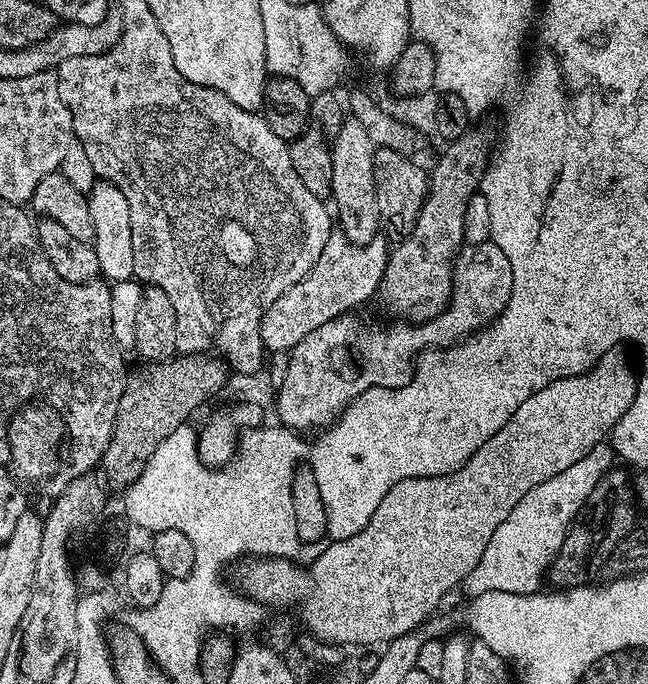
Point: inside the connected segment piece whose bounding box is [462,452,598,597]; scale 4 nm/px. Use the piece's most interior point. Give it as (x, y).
(516, 560)

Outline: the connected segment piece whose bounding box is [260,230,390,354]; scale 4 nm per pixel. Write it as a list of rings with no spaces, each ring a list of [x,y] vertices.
[[[339,230],[333,231],[332,237],[326,242],[326,246],[322,246],[322,254],[318,254],[318,262],[314,262],[314,266],[309,270],[307,276],[294,286],[290,286],[290,290],[283,292],[266,310],[266,314],[262,317],[262,326],[260,327],[265,349],[269,353],[291,353],[292,348],[298,346],[298,342],[302,342],[302,338],[306,338],[306,334],[311,334],[312,331],[318,330],[318,326],[326,326],[326,322],[351,313],[356,310],[352,308],[366,303],[371,296],[373,299],[380,289],[382,274],[386,270],[386,262],[390,251],[389,245],[384,245],[381,240],[380,238],[375,238],[369,244],[361,246],[359,244],[351,244],[344,237],[343,232]]]

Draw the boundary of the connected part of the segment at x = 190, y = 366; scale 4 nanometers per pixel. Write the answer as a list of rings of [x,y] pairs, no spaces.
[[[177,354],[170,360],[144,367],[148,368],[137,372],[135,369],[129,375],[122,390],[122,402],[118,402],[114,434],[102,461],[102,476],[109,489],[124,490],[133,484],[162,441],[170,438],[178,426],[191,421],[192,412],[198,411],[211,396],[218,395],[230,377],[228,365],[215,354]]]

